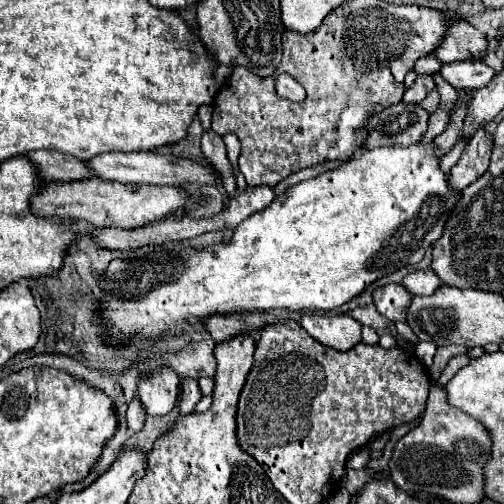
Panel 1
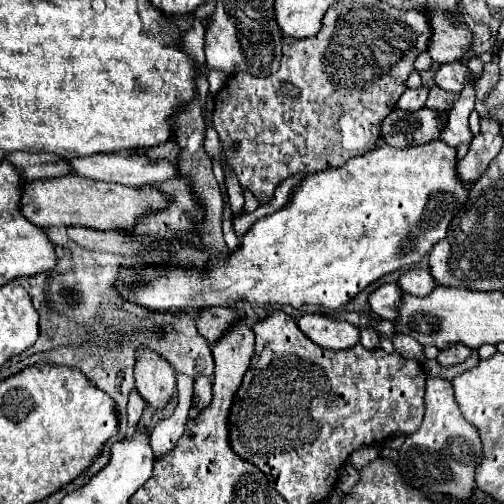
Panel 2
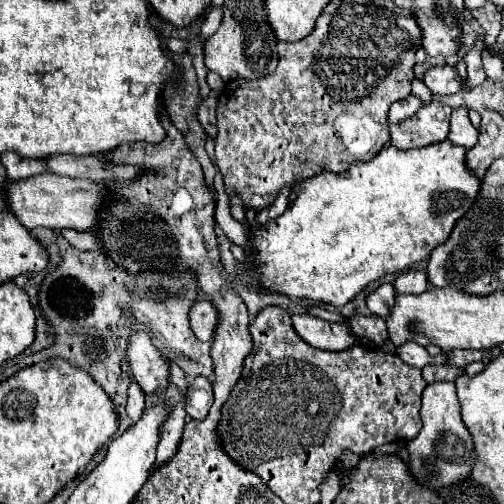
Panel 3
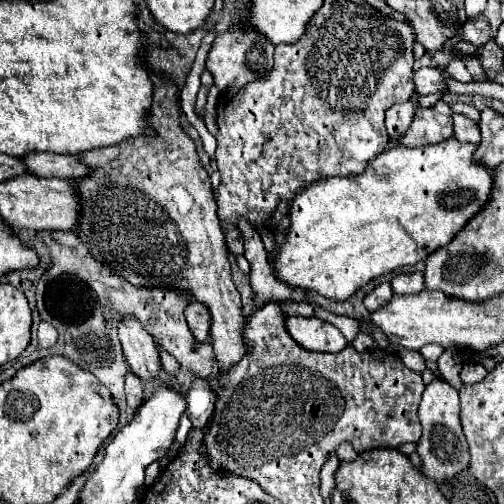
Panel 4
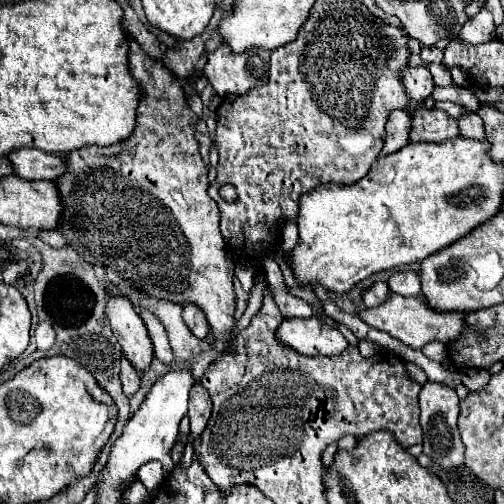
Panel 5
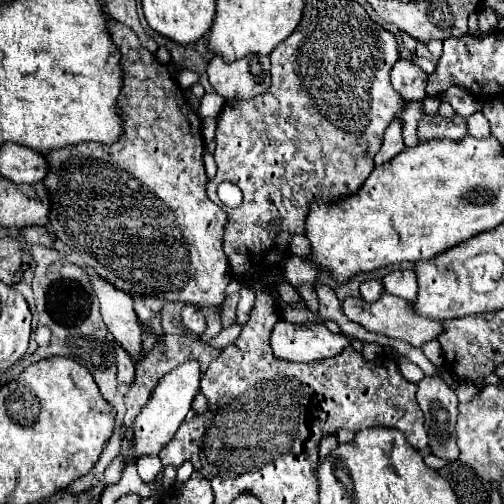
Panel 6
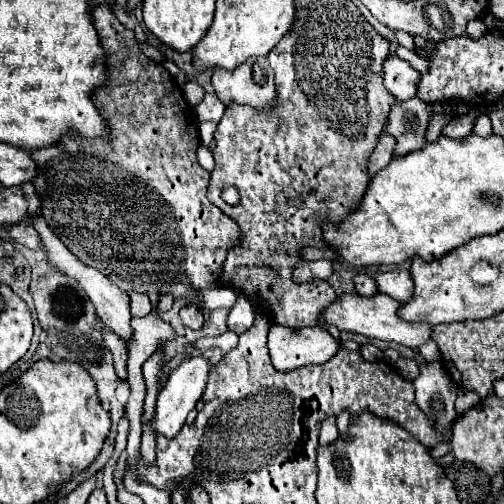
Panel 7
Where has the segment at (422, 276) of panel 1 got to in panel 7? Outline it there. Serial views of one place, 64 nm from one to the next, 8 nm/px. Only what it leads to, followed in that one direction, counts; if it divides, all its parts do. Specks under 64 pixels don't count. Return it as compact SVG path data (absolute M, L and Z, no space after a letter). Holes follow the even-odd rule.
M390 270L390 272L378 272L374 276L378 292L388 294L390 298L404 302L408 296L412 296L412 280L408 270Z

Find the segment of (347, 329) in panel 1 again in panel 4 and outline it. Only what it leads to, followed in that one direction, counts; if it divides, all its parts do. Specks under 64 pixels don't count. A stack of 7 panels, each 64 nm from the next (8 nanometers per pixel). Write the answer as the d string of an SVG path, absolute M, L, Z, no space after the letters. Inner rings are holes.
M316 316L288 318L286 330L304 350L310 352L340 352L346 348L346 338L342 332Z

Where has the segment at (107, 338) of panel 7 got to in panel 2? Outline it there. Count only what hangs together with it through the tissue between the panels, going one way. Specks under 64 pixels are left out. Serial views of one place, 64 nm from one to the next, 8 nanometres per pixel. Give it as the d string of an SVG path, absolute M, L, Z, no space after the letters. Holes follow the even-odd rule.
M134 388L130 392L130 400L128 400L128 424L130 428L136 428L140 418L142 418L142 410L144 410L144 398L138 394L138 390Z

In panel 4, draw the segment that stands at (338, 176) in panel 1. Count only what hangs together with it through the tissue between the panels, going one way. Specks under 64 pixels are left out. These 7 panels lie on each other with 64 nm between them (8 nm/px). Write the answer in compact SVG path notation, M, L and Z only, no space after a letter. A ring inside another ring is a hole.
M448 138L440 144L430 144L430 146L418 146L418 148L406 148L406 146L392 146L388 150L384 150L382 154L378 154L370 166L366 168L364 174L360 176L350 176L350 178L324 178L324 180L316 180L316 184L308 184L308 188L302 188L300 192L296 192L294 202L290 204L290 218L292 218L292 226L288 230L288 240L284 246L280 246L280 254L274 260L276 266L276 278L290 284L290 286L298 286L304 290L312 290L318 292L326 298L334 298L334 300L348 300L360 286L364 286L368 280L378 278L390 270L396 270L400 266L408 266L408 264L416 264L420 260L426 260L434 250L442 248L444 244L448 244L470 220L472 216L476 216L480 210L484 210L484 206L490 200L492 188L494 188L494 170L490 170L488 166L484 166L480 160L474 158L478 150L478 144L464 144L456 138Z

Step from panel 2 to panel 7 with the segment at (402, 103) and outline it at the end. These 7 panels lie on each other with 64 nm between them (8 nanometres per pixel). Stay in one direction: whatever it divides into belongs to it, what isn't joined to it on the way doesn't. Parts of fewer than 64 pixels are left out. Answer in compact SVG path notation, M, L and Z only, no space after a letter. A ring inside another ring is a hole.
M380 136L374 152L368 158L368 176L374 178L378 170L382 170L384 166L388 166L388 162L392 160L392 136Z

